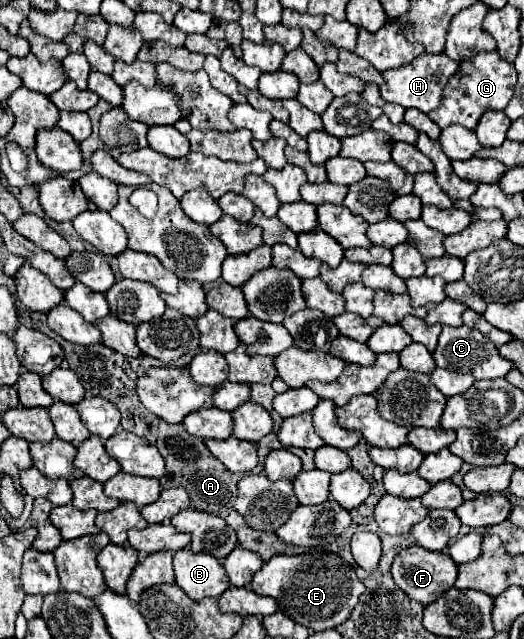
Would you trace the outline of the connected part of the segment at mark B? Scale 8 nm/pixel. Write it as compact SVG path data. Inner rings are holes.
M180 549L174 555L174 573L176 583L194 601L204 597L220 597L226 587L230 587L222 563L210 553L192 553L190 549Z

